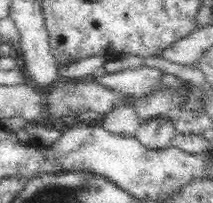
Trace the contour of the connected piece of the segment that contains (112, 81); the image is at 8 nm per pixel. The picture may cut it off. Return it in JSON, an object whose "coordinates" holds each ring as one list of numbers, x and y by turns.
{"coordinates":[[142,64,138,68,124,69,118,72,108,72,104,76,90,77,94,83,110,90,134,95,136,98,145,97,150,90,150,84,158,80,162,72]]}

